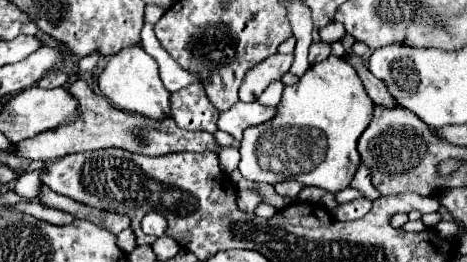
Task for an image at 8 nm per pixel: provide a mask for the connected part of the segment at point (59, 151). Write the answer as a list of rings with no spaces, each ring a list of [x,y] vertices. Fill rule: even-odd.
[[[74,81],[70,85],[72,95],[76,95],[80,103],[80,119],[72,125],[58,127],[54,131],[46,131],[36,135],[34,139],[26,139],[16,145],[16,153],[26,159],[58,159],[70,153],[82,153],[92,149],[106,149],[106,147],[120,147],[140,155],[166,155],[174,151],[214,151],[218,153],[218,143],[214,143],[214,135],[204,131],[184,131],[180,129],[174,119],[164,121],[150,121],[136,113],[124,113],[112,105],[108,105],[102,97],[98,97],[84,81]]]

